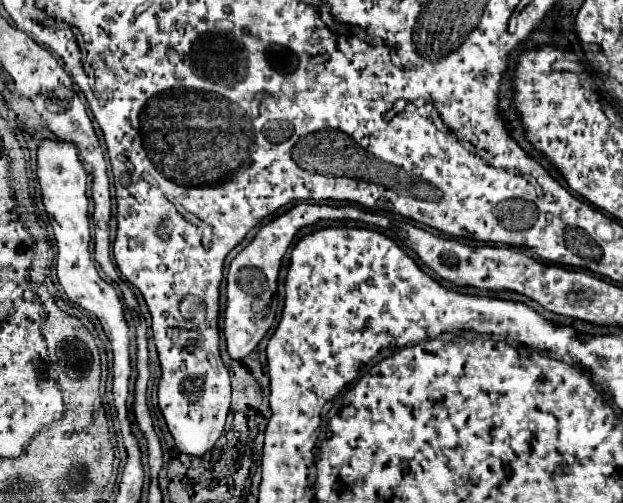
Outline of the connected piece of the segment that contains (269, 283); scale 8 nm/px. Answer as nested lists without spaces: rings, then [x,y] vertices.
[[[298,203],[292,209],[288,209],[286,213],[270,219],[266,225],[262,225],[258,229],[258,233],[254,235],[254,239],[232,259],[230,267],[228,267],[228,277],[226,277],[226,311],[224,311],[224,339],[226,339],[226,349],[228,355],[234,361],[244,359],[258,343],[260,339],[266,335],[266,331],[270,329],[274,315],[270,313],[270,303],[272,297],[276,293],[276,281],[278,281],[278,267],[280,261],[288,249],[288,245],[292,243],[294,235],[298,233],[300,227],[304,225],[312,225],[320,219],[332,219],[332,221],[342,221],[342,219],[350,219],[350,221],[364,221],[370,225],[376,225],[376,213],[362,209],[362,207],[354,207],[354,205],[344,205],[344,207],[336,207],[336,205],[318,205],[318,203]]]

